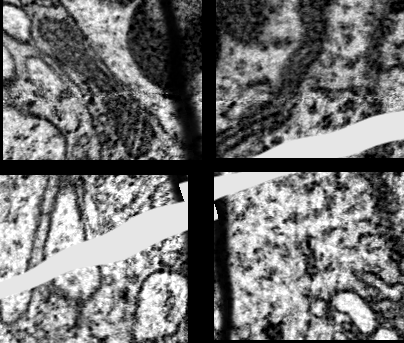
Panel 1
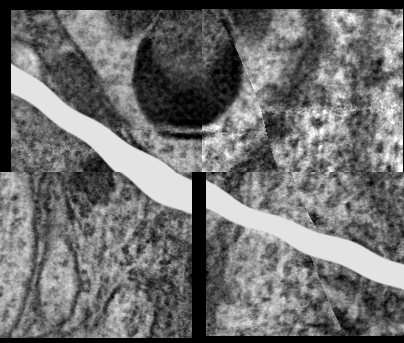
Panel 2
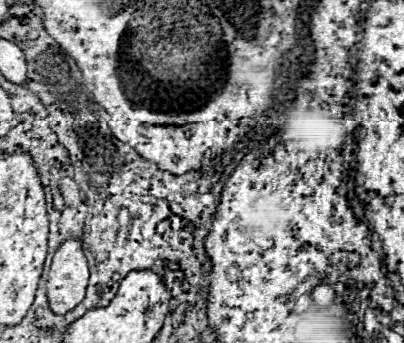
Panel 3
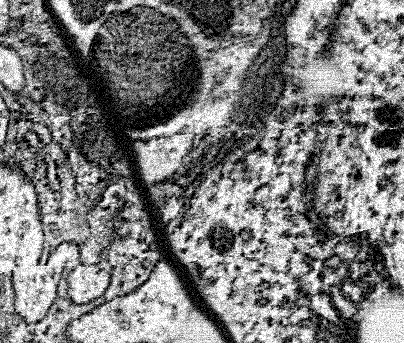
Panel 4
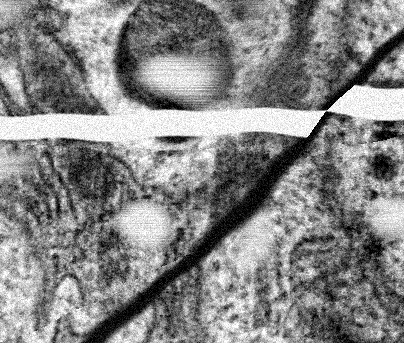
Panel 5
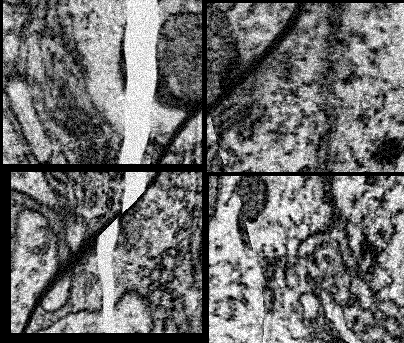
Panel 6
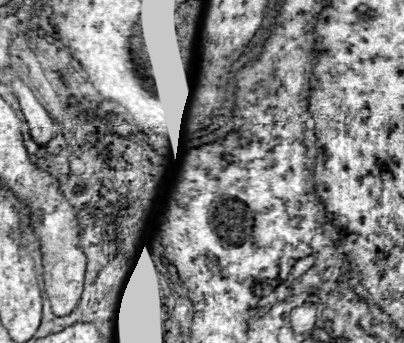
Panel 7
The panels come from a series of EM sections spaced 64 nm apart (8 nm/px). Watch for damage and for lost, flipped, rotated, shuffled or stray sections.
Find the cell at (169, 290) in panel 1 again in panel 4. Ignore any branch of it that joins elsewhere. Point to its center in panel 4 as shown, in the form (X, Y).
(158, 313)

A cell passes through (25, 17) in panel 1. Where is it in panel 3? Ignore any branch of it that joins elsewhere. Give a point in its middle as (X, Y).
(12, 61)

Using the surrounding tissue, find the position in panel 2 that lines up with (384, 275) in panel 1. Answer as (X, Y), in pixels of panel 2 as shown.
(387, 240)

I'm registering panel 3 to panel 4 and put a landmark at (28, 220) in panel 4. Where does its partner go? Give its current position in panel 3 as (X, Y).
(31, 224)

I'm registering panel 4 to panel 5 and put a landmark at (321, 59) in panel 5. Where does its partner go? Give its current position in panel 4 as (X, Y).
(296, 60)

